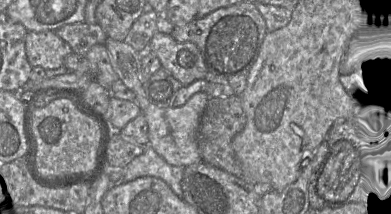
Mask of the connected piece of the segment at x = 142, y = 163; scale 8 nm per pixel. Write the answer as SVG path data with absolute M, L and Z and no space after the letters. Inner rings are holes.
M147 146L141 155L123 168L120 180L113 183L119 185L139 177L152 176L165 181L177 196L182 197L184 168L169 164L151 146Z

